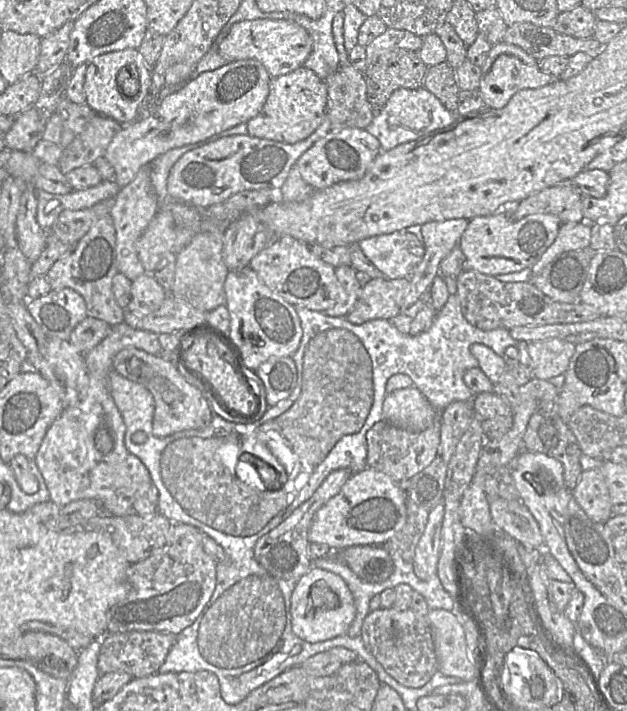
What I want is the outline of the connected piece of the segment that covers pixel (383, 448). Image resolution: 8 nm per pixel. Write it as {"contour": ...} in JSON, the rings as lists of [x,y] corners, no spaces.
{"contour":[[[439,416],[436,422],[421,432],[396,427],[384,420],[374,424],[366,433],[367,467],[381,471],[396,482],[411,479],[436,457],[440,443]]]}

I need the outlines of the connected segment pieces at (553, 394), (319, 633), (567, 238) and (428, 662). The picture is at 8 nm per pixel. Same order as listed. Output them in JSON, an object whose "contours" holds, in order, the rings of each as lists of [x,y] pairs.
{"contours":[[[[532,378],[528,383],[519,387],[519,393],[522,402],[513,409],[517,413],[517,427],[522,435],[539,400],[556,401],[559,389],[549,380]]],[[[312,567],[296,581],[290,599],[293,633],[309,643],[345,635],[355,618],[355,600],[346,582],[332,571]]],[[[586,221],[579,223],[562,223],[555,241],[543,253],[541,258],[530,268],[531,277],[537,275],[551,260],[563,252],[589,248],[590,240],[590,223]]],[[[379,608],[370,611],[363,621],[360,637],[365,648],[402,686],[420,688],[438,671],[431,625],[426,616],[412,609]]]]}

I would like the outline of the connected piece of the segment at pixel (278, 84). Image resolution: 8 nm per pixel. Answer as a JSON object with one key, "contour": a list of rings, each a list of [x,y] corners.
{"contour":[[[300,67],[271,80],[269,94],[262,109],[254,118],[245,123],[247,125],[247,134],[286,144],[302,141],[309,137],[326,119],[326,107],[327,86],[324,80],[312,70]]]}

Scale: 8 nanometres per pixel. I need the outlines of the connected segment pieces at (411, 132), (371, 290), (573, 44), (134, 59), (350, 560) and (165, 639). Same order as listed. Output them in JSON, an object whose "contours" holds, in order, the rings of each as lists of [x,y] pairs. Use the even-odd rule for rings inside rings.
{"contours":[[[[425,88],[395,90],[382,109],[375,112],[366,131],[375,136],[382,151],[388,151],[398,145],[417,140],[420,137],[451,125],[457,118],[455,112],[446,109],[439,99]]],[[[406,278],[364,279],[357,301],[345,319],[355,325],[375,319],[390,320],[400,314],[408,288]]],[[[527,22],[509,26],[503,35],[502,42],[522,48],[536,60],[550,56],[571,57],[579,52],[595,58],[604,47],[593,37],[578,39],[556,32],[552,28]]],[[[137,49],[109,52],[93,58],[86,65],[84,74],[86,105],[97,114],[112,118],[122,125],[130,124],[139,117],[141,103],[151,92],[152,72],[153,68],[145,63]],[[130,66],[134,66],[138,72],[139,90],[133,97],[126,97],[120,90],[117,78],[123,69],[127,70]]],[[[355,545],[332,551],[331,555],[345,563],[362,580],[380,583],[394,572],[390,552],[381,545]]],[[[133,631],[106,634],[99,641],[98,669],[100,676],[114,672],[127,673],[133,678],[152,675],[164,663],[175,640],[176,635],[162,632]]]]}

